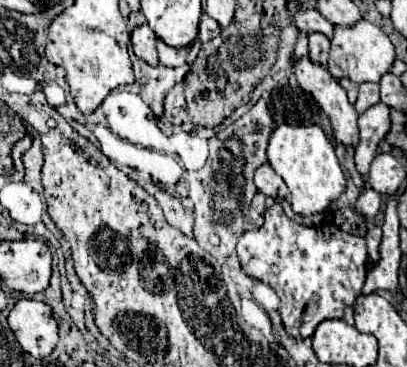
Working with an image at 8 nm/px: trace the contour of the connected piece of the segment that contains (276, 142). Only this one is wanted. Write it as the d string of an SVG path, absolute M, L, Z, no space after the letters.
M278 126L268 142L268 162L286 182L292 196L292 210L300 216L326 212L346 190L346 178L334 154L334 146L320 126Z

